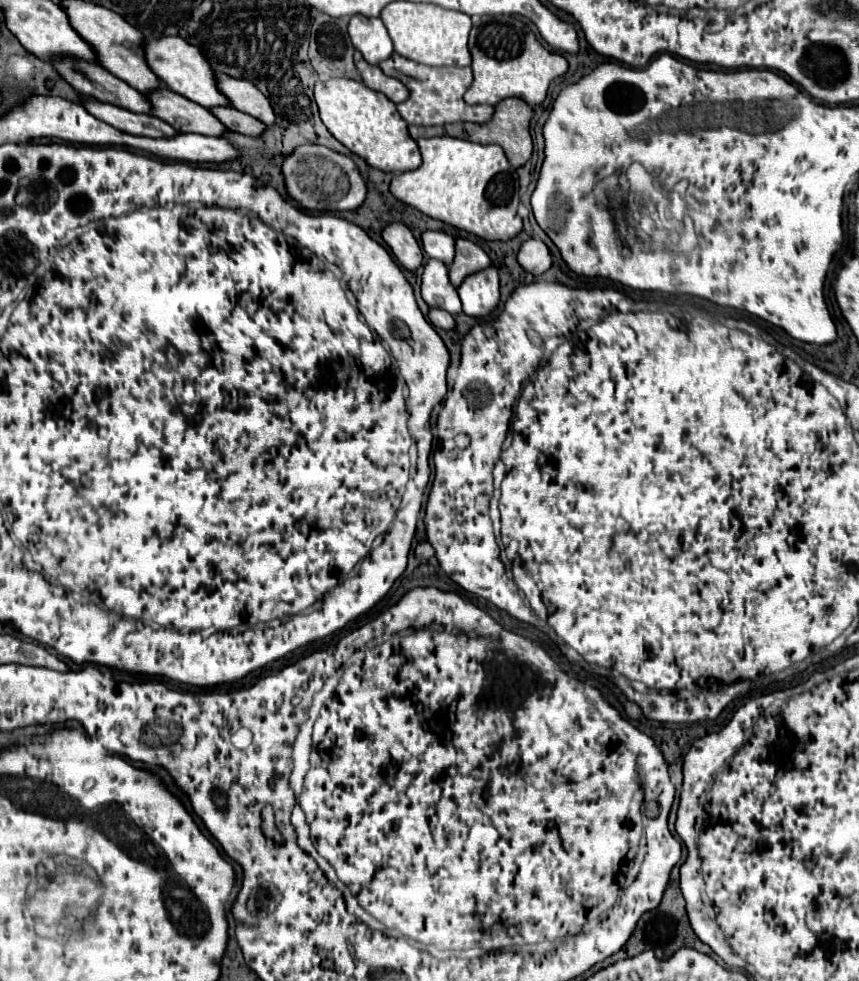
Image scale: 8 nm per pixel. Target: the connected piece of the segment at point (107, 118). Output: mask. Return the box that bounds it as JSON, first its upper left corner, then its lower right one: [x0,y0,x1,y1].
[83,99,179,137]

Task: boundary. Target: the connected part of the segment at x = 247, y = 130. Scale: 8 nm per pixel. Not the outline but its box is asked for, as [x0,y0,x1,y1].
[211,107,267,137]

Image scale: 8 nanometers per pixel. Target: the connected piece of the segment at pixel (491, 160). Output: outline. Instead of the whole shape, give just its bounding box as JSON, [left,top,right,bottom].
[391,137,523,241]

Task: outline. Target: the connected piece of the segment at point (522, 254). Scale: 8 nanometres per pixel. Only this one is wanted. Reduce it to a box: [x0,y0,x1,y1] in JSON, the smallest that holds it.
[517,237,551,277]

